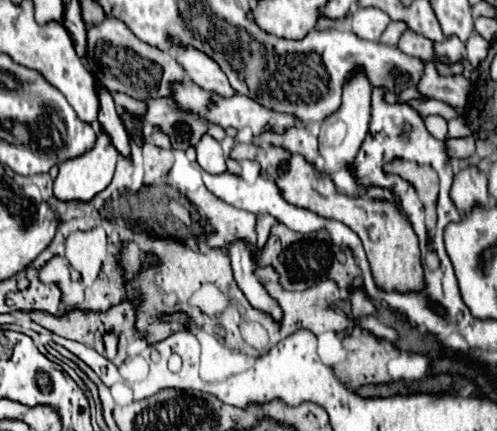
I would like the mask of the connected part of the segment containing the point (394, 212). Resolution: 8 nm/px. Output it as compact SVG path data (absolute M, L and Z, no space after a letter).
M250 145L246 159L258 161L262 165L262 169L274 179L276 187L280 187L280 193L288 203L310 209L322 217L338 219L346 223L350 229L354 229L364 243L372 277L378 289L400 291L400 293L412 293L424 289L424 269L420 261L418 237L412 225L400 215L400 209L394 201L348 199L346 195L340 195L334 189L330 177L318 173L302 155L288 155L280 147L270 147L270 153L266 153L260 147L256 149Z

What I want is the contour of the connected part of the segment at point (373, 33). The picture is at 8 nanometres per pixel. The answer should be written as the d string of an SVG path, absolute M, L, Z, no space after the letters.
M358 7L352 15L352 31L368 41L380 41L390 17L376 7Z

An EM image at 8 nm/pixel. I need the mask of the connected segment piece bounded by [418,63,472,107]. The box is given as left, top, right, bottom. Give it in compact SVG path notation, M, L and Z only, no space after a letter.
M426 63L422 81L418 85L420 93L434 97L452 107L464 107L470 97L472 83L462 75L440 75L432 63Z

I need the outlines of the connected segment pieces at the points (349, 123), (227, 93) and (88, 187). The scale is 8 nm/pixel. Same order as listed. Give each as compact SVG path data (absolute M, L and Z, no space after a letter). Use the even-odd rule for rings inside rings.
M356 71L344 85L340 109L322 121L320 135L318 135L318 151L320 151L320 157L324 159L326 171L338 171L338 169L346 167L348 163L352 163L352 159L356 157L356 153L368 133L370 93L372 93L372 87L370 87L366 75L362 71Z
M176 47L176 55L178 55L178 63L184 67L184 71L188 73L188 77L200 85L206 91L212 91L220 97L232 97L236 95L236 91L232 91L226 75L222 73L222 69L218 67L216 61L212 61L208 55L196 51L194 47Z
M100 133L94 149L90 149L82 157L68 159L60 165L60 173L54 181L54 197L60 201L90 201L90 199L94 199L94 195L98 195L100 191L104 191L110 185L118 157L120 157L120 153L112 147L108 135Z

